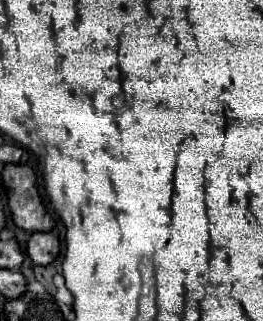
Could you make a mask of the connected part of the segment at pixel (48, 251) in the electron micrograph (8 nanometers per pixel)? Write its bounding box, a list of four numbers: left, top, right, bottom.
[27,233,59,265]

